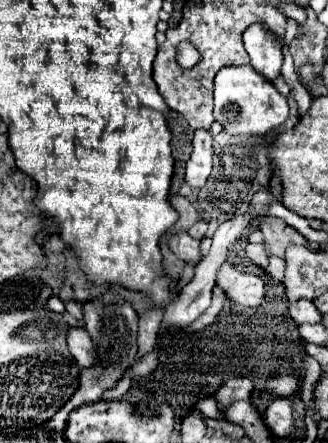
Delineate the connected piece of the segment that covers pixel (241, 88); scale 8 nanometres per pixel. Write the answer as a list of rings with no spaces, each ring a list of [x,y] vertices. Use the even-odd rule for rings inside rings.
[[[249,64],[245,66],[225,66],[215,76],[215,122],[223,126],[225,132],[237,136],[263,136],[289,118],[287,100],[275,90],[275,86],[257,74]]]

